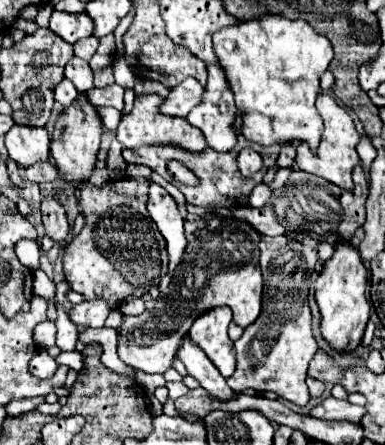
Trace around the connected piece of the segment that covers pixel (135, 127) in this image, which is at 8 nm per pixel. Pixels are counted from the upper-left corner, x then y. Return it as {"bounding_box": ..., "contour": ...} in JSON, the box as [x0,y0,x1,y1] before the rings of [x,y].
{"bounding_box":[115,95,205,151],"contour":[[[139,95],[135,99],[135,105],[133,105],[133,111],[123,115],[121,123],[119,123],[119,129],[115,133],[117,141],[123,145],[123,147],[129,147],[129,149],[135,149],[135,147],[141,147],[141,145],[163,145],[163,143],[175,143],[187,151],[203,151],[205,149],[205,137],[203,133],[199,133],[199,129],[191,127],[191,123],[187,119],[181,119],[181,117],[167,117],[163,113],[159,113],[159,105],[163,105],[163,97],[161,95]]]}

